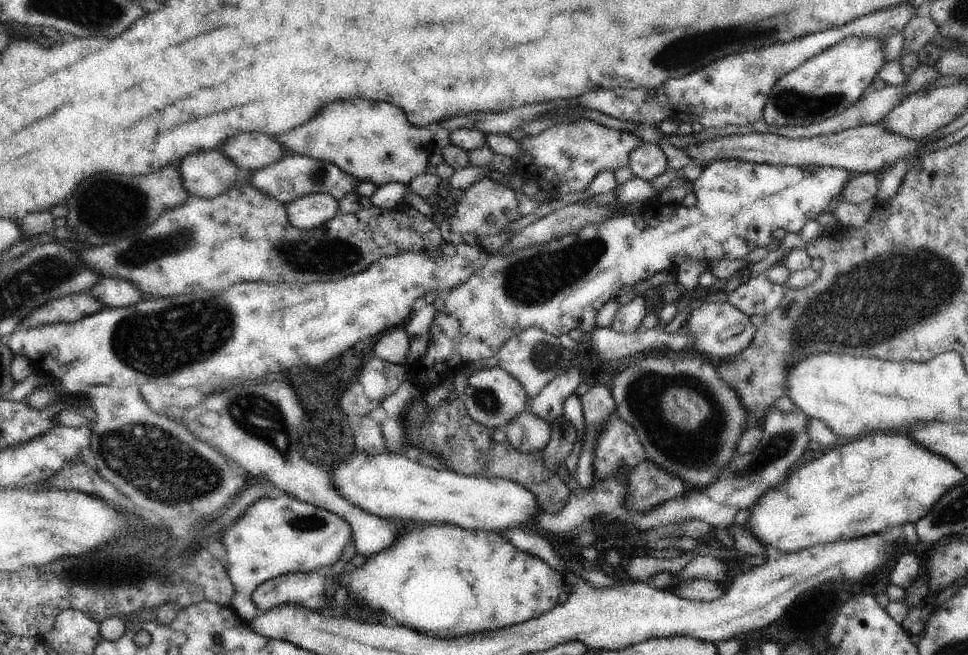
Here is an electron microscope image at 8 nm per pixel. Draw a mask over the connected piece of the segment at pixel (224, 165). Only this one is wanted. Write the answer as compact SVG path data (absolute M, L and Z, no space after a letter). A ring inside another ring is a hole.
M196 152L182 160L180 176L187 193L212 198L232 186L238 173L237 166L220 152Z

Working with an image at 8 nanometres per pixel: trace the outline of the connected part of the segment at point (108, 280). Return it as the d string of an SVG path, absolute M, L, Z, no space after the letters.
M100 277L88 290L104 308L118 308L136 304L141 292L127 280L116 277Z

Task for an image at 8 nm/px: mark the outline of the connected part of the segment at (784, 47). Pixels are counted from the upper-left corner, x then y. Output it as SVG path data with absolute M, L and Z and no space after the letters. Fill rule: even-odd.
M908 3L876 11L853 20L834 30L807 34L787 43L772 44L772 48L758 48L744 54L720 58L688 76L668 79L658 88L638 90L598 90L596 94L584 94L578 102L586 109L599 110L612 118L658 126L663 120L676 120L679 124L700 123L704 128L722 126L748 126L763 118L763 112L774 85L789 72L804 64L824 49L838 44L846 37L869 36L886 40L902 33L905 26L916 17L917 6Z

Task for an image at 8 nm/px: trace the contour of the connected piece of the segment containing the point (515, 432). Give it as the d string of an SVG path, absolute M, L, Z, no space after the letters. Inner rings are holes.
M527 408L505 428L501 437L519 453L540 453L550 442L551 426Z

